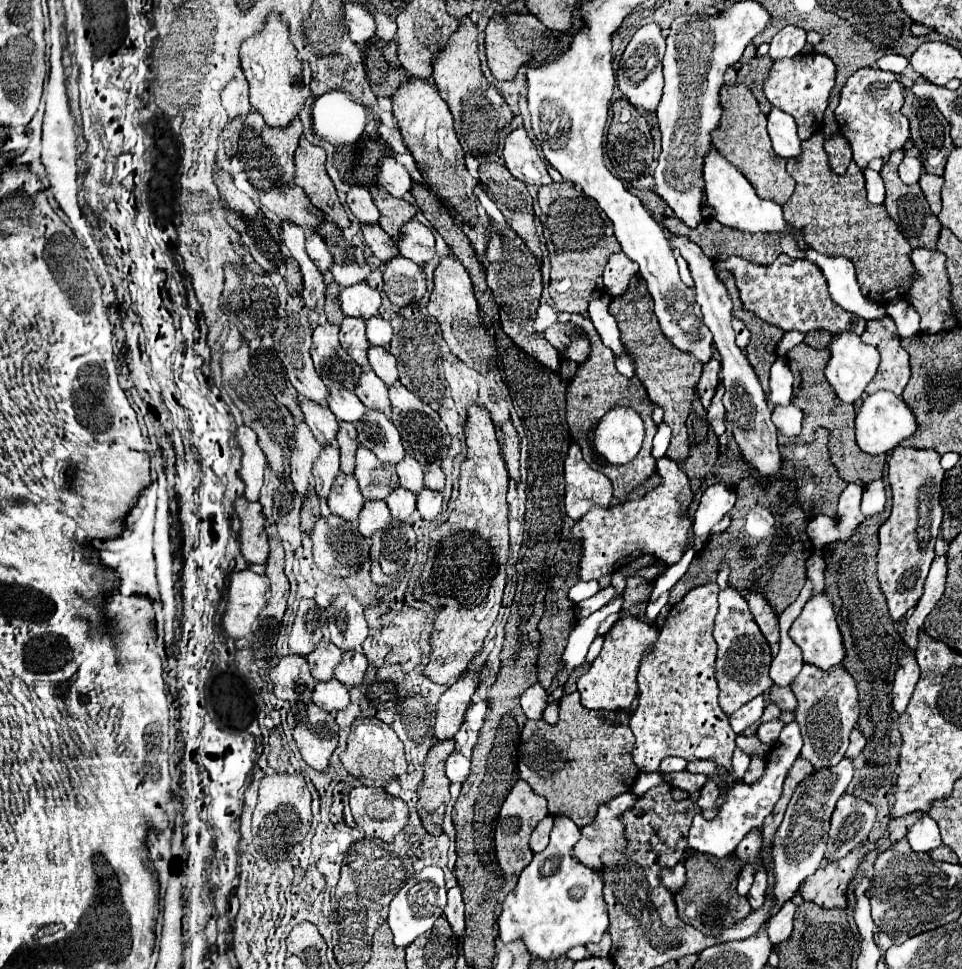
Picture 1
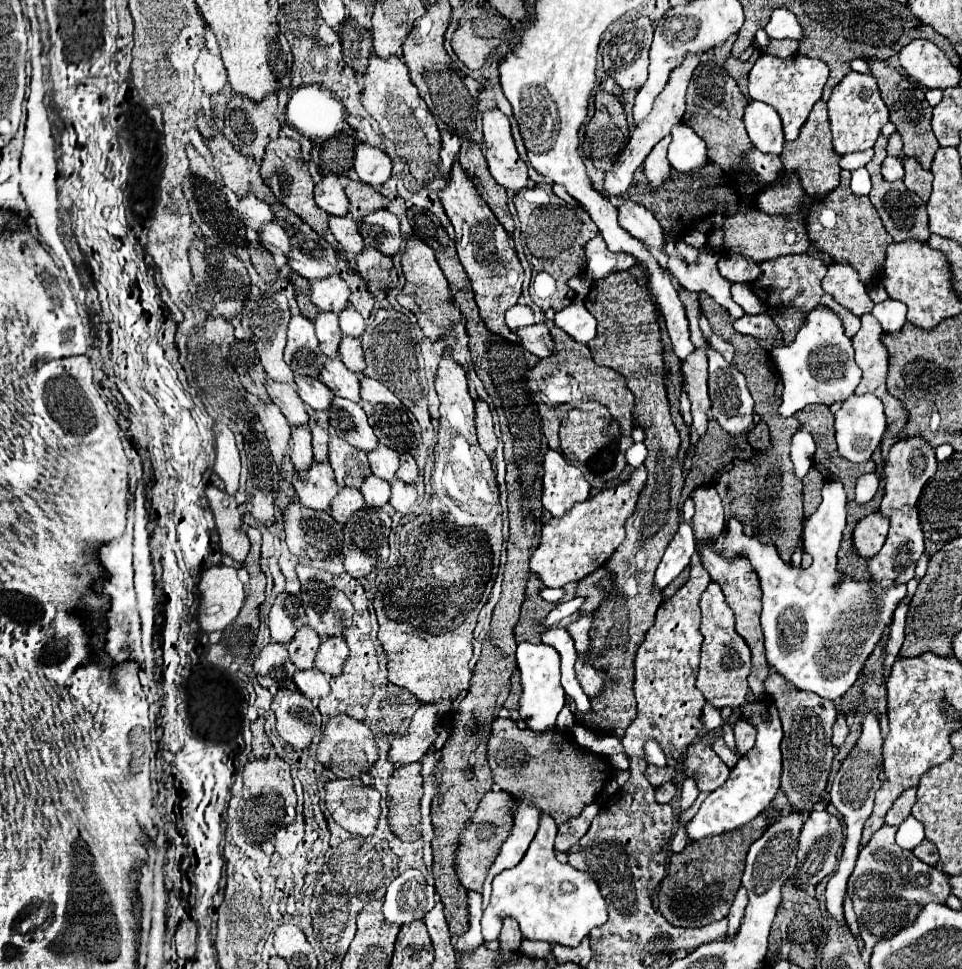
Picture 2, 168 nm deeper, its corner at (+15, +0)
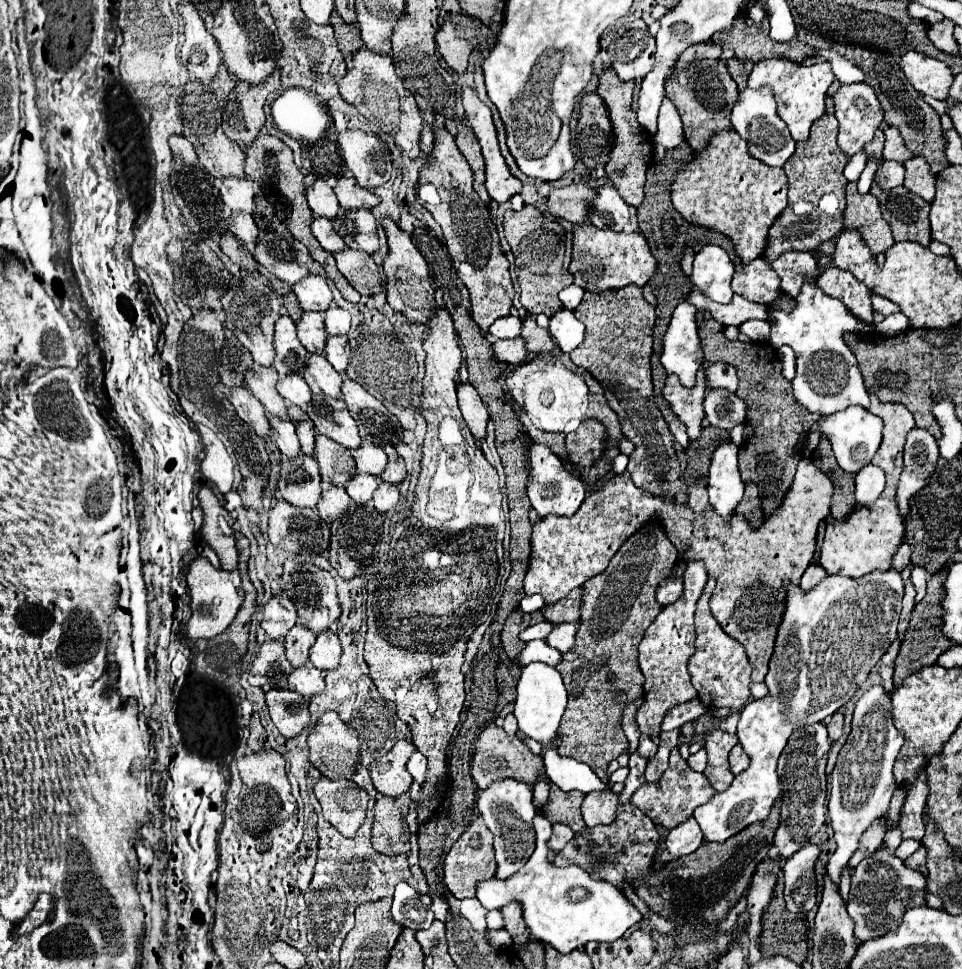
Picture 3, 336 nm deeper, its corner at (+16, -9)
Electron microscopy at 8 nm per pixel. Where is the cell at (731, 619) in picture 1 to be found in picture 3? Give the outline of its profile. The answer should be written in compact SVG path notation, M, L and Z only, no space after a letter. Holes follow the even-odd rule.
M708 578L702 596L696 606L696 652L688 660L688 672L692 676L692 684L698 690L698 698L706 708L730 708L734 712L742 710L744 704L750 700L750 664L746 658L744 648L730 638L716 618L710 612L708 600L716 586L714 578Z

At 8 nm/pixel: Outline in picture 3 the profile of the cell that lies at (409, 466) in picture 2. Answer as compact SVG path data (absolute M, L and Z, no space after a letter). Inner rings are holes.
M392 446L384 448L388 454L388 464L386 470L380 474L380 480L392 482L392 484L400 484L406 478L406 468L404 468L404 460L396 454L396 450Z

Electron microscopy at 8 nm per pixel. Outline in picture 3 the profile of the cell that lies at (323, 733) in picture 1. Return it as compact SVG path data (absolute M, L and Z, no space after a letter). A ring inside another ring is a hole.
M272 688L270 692L266 692L266 706L274 726L286 738L298 736L300 730L310 722L308 702L292 690Z

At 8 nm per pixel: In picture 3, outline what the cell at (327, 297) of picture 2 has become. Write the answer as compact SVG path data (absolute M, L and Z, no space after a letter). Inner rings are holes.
M316 274L304 276L300 282L296 282L292 286L292 290L294 290L302 310L324 312L332 304L332 292L330 292L326 280Z

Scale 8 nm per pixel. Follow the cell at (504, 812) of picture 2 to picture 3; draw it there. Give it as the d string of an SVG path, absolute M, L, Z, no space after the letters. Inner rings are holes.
M478 816L466 832L454 842L450 852L444 858L444 884L452 892L454 898L472 898L476 894L476 882L490 878L496 874L496 860L494 860L494 848L492 848L492 832L484 826L482 818Z

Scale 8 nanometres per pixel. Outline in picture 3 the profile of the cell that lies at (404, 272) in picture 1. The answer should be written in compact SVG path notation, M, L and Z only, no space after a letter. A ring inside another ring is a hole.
M346 248L342 252L334 252L332 256L338 270L362 296L372 296L376 294L376 290L384 290L384 274L370 254Z

